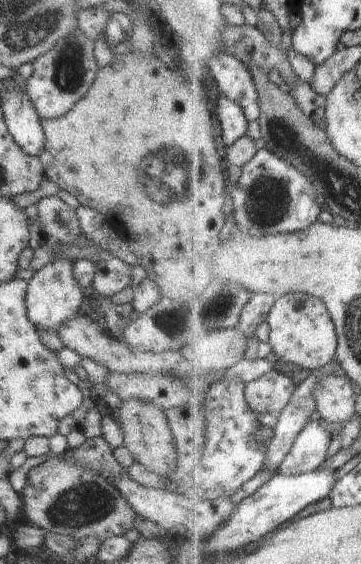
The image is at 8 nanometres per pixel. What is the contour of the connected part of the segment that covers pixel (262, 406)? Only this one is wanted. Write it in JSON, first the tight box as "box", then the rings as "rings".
{"box":[247,368,296,416],"rings":[[[274,368],[261,379],[247,384],[247,399],[258,414],[279,416],[295,397],[296,382]]]}

